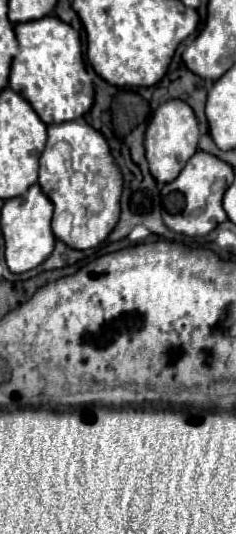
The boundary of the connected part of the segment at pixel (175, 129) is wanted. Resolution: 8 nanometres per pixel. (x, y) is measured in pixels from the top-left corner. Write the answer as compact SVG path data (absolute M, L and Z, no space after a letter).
M179 99L163 103L145 133L145 155L149 161L149 171L155 177L157 183L171 183L183 169L183 165L193 157L197 151L197 141L199 141L199 125L193 109Z

